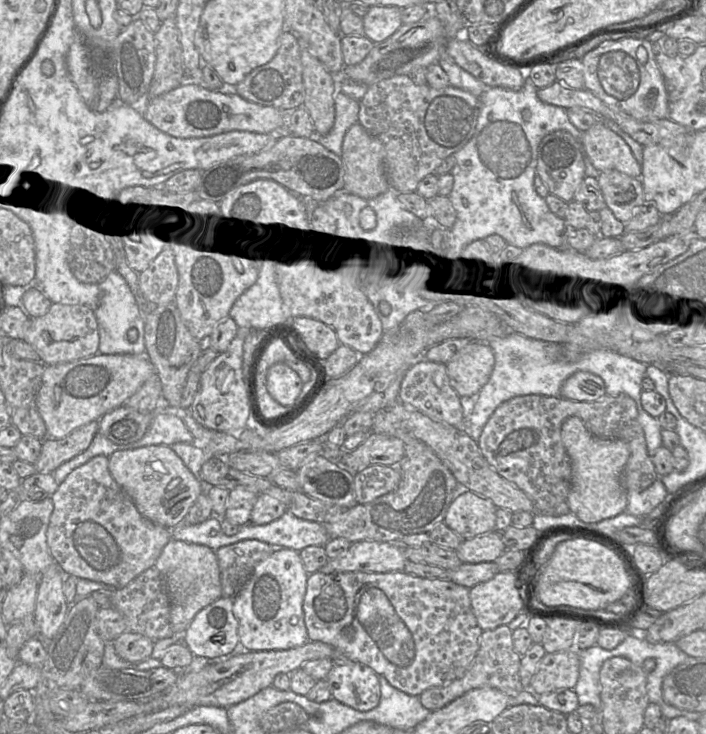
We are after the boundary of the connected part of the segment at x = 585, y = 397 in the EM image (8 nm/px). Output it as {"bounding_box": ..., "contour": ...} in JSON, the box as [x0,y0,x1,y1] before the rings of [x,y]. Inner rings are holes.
{"bounding_box":[561,371,606,401],"contour":[[[577,371],[568,377],[561,388],[561,397],[573,401],[596,401],[606,395],[605,383],[598,375]]]}

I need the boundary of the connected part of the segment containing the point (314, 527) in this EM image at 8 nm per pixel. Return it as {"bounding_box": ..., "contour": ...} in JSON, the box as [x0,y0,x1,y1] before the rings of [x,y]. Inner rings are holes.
{"bounding_box":[236,511,331,552],"contour":[[[286,511],[280,518],[264,525],[240,526],[236,543],[246,539],[265,542],[275,548],[300,552],[308,546],[325,546],[331,539],[324,524],[296,517]]]}

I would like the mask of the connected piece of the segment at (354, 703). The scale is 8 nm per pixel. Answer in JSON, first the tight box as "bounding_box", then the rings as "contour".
{"bounding_box":[326,661,381,711],"contour":[[[335,661],[326,677],[332,698],[359,711],[370,711],[381,699],[378,674],[359,662]]]}

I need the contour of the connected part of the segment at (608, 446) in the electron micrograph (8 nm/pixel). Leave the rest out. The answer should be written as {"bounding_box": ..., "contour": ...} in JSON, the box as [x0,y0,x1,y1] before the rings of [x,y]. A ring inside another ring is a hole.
{"bounding_box":[561,416,630,523],"contour":[[[576,416],[565,419],[561,438],[571,460],[571,490],[568,494],[570,513],[586,523],[596,523],[626,511],[628,492],[622,484],[622,471],[630,457],[630,446],[620,439],[592,435]]]}

